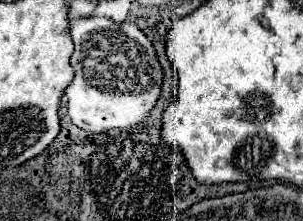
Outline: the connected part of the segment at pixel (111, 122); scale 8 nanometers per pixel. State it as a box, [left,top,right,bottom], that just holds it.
[64,17,164,133]

